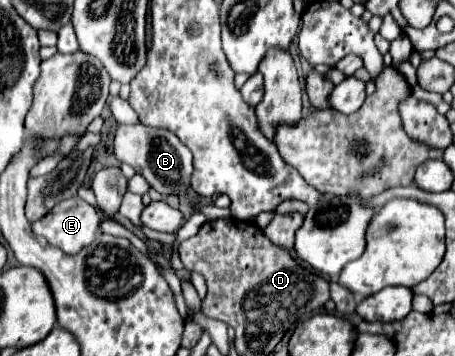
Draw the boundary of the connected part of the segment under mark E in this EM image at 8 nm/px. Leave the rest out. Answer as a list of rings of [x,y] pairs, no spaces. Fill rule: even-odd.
[[[80,197],[56,203],[44,217],[32,223],[34,235],[42,235],[68,255],[80,253],[82,247],[90,245],[98,235],[98,227],[98,211]]]

